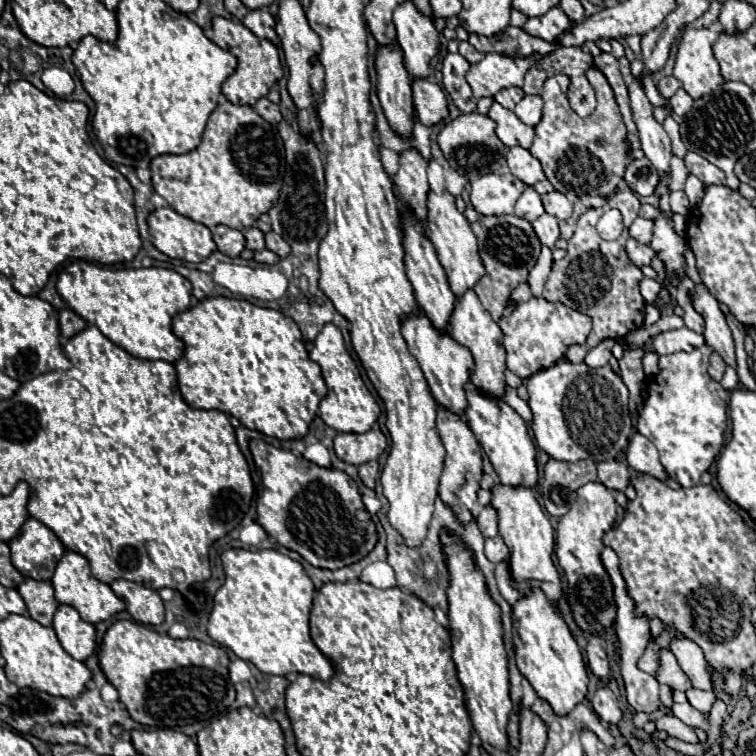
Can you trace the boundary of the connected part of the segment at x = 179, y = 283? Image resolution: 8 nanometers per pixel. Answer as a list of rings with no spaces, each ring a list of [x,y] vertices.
[[[70,261],[56,283],[60,297],[96,325],[112,343],[134,357],[150,361],[178,361],[184,355],[184,343],[172,333],[172,317],[190,309],[192,285],[172,269],[104,269],[90,261]]]

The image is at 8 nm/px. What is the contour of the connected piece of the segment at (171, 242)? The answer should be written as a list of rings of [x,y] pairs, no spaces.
[[[172,207],[154,209],[148,215],[148,227],[154,247],[172,259],[200,263],[216,251],[210,229],[176,213]]]

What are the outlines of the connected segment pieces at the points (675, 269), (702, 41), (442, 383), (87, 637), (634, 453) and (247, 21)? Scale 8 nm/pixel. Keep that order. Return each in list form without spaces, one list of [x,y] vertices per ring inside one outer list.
[[[660,217],[654,221],[654,239],[652,239],[652,249],[658,253],[658,257],[664,257],[664,263],[668,265],[668,279],[672,285],[678,285],[676,273],[682,273],[682,253],[688,249],[688,243],[684,237],[676,235],[672,229],[672,223]]]
[[[686,27],[678,45],[674,77],[682,81],[692,99],[708,95],[724,83],[718,61],[712,57],[712,45],[718,37],[714,29]]]
[[[424,313],[404,317],[402,335],[404,335],[406,343],[408,343],[410,353],[416,357],[418,365],[422,367],[424,377],[426,377],[426,381],[430,385],[430,391],[432,391],[436,403],[442,409],[464,417],[464,413],[468,409],[464,385],[470,381],[472,369],[474,369],[474,359],[468,353],[468,349],[464,349],[462,345],[458,345],[456,341],[452,341],[452,337],[448,333],[436,331]]]
[[[60,605],[54,615],[54,631],[64,647],[78,661],[86,661],[96,649],[96,629],[82,621],[78,611],[70,605]]]
[[[640,433],[632,435],[628,451],[626,451],[626,457],[628,457],[628,465],[634,471],[650,475],[650,477],[656,477],[658,481],[666,481],[668,473],[666,473],[664,465],[660,463],[656,447],[646,437],[640,437]]]
[[[254,9],[242,19],[242,23],[260,39],[268,39],[274,45],[280,45],[280,37],[276,33],[276,19],[268,9]]]

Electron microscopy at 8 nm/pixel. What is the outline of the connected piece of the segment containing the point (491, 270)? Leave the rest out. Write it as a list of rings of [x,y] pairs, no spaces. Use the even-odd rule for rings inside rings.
[[[500,215],[500,217],[480,217],[476,223],[472,223],[472,231],[478,237],[478,249],[480,257],[484,261],[486,273],[484,277],[474,285],[474,293],[478,295],[484,309],[492,315],[494,321],[502,317],[502,311],[506,307],[506,301],[512,293],[512,289],[526,281],[528,271],[534,267],[536,257],[540,253],[540,241],[532,229],[532,225],[516,215]]]

